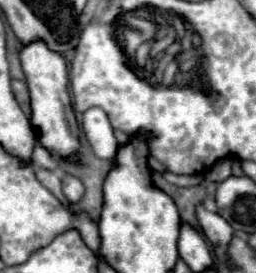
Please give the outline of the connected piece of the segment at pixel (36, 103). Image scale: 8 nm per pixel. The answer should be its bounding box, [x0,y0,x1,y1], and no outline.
[19,41,79,157]

